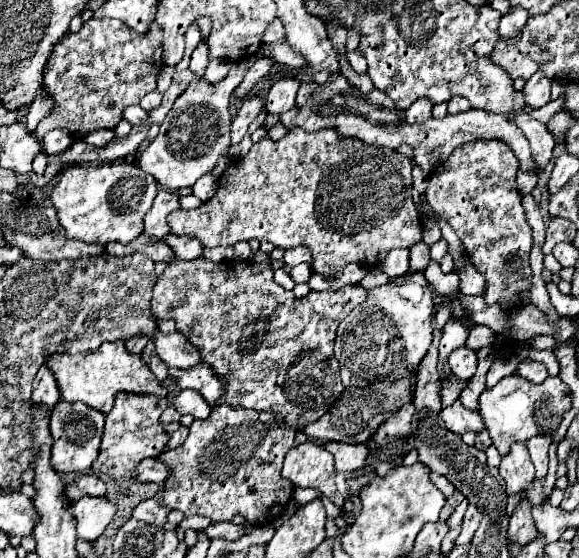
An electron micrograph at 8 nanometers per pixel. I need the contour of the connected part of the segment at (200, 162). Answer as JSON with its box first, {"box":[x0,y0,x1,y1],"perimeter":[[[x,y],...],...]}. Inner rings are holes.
{"box":[138,56,256,190],"perimeter":[[[256,56],[234,61],[228,75],[218,84],[210,84],[204,78],[200,78],[198,82],[190,82],[186,92],[174,102],[170,116],[166,116],[166,124],[160,126],[160,134],[142,152],[138,166],[146,174],[152,174],[158,184],[168,190],[194,186],[200,176],[212,172],[218,158],[230,148],[232,116],[228,106],[231,105],[232,93],[254,62]]]}

